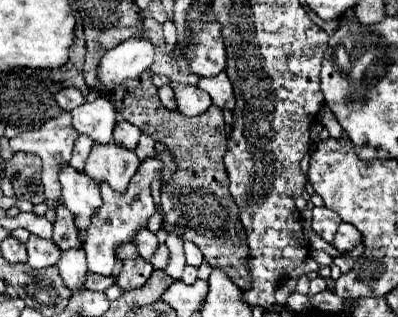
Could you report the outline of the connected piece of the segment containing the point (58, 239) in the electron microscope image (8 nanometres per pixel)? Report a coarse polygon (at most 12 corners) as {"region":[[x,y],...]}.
{"region":[[56,210],[52,242],[62,250],[82,246],[74,216]]}

